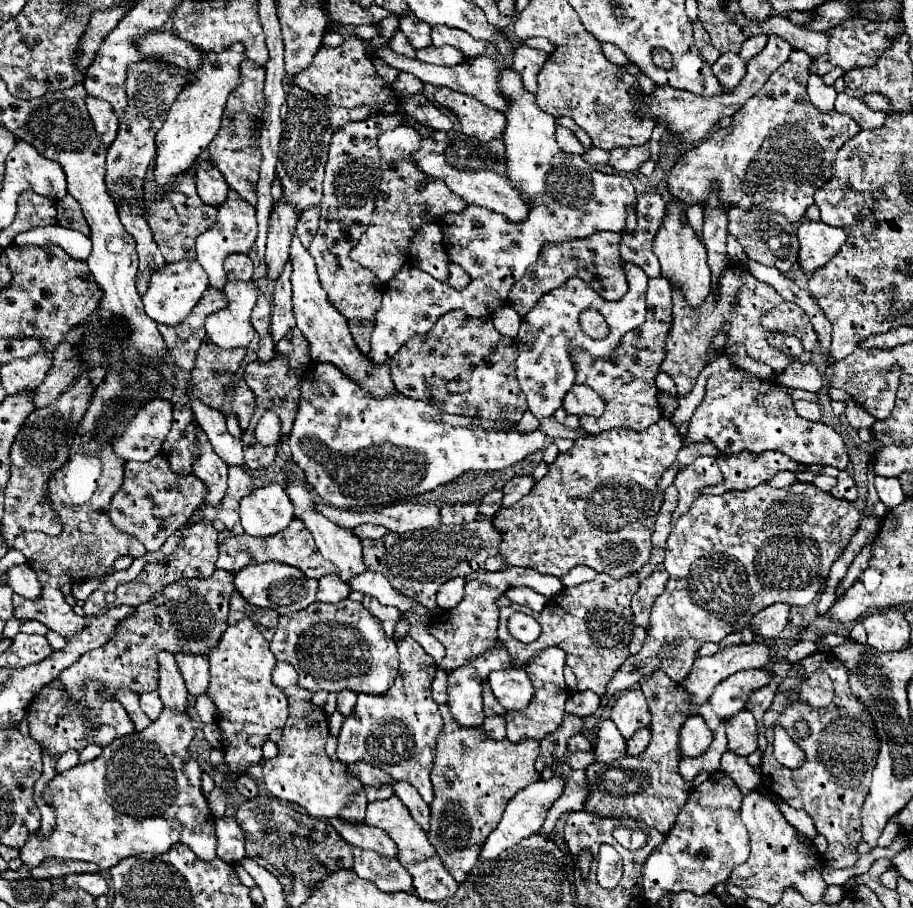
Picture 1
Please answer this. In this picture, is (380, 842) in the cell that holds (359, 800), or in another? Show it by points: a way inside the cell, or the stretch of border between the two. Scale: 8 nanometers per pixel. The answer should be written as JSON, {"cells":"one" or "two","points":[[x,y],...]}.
{"cells":"two","points":[[338,818],[340,818],[342,821],[345,821],[346,823],[352,823],[352,825],[365,824]]}

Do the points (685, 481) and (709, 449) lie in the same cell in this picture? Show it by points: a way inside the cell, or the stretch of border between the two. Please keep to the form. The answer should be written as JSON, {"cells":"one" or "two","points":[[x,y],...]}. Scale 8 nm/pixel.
{"cells":"two","points":[[681,466],[689,465],[690,463],[693,463],[696,459],[705,456],[713,457],[715,460],[718,461]]}

